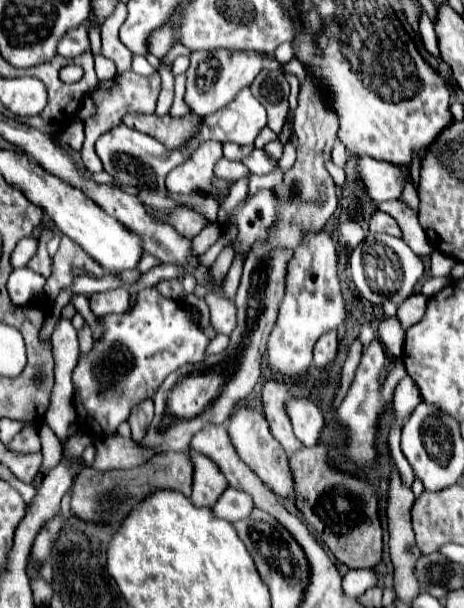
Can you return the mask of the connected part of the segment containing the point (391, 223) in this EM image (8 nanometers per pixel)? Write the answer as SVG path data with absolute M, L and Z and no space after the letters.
M376 210L374 216L370 218L370 232L386 232L390 236L400 236L398 222L392 216L388 216L386 212L380 212L380 210Z

